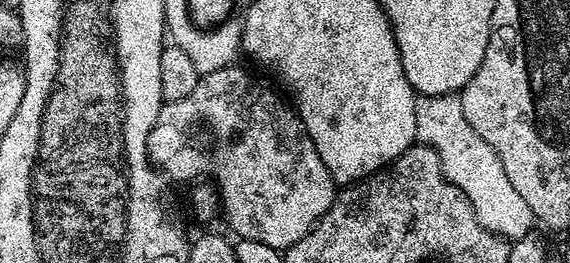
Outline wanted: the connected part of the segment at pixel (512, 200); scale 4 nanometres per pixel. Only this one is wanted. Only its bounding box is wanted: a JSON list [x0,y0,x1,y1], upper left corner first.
[415,94,537,241]

